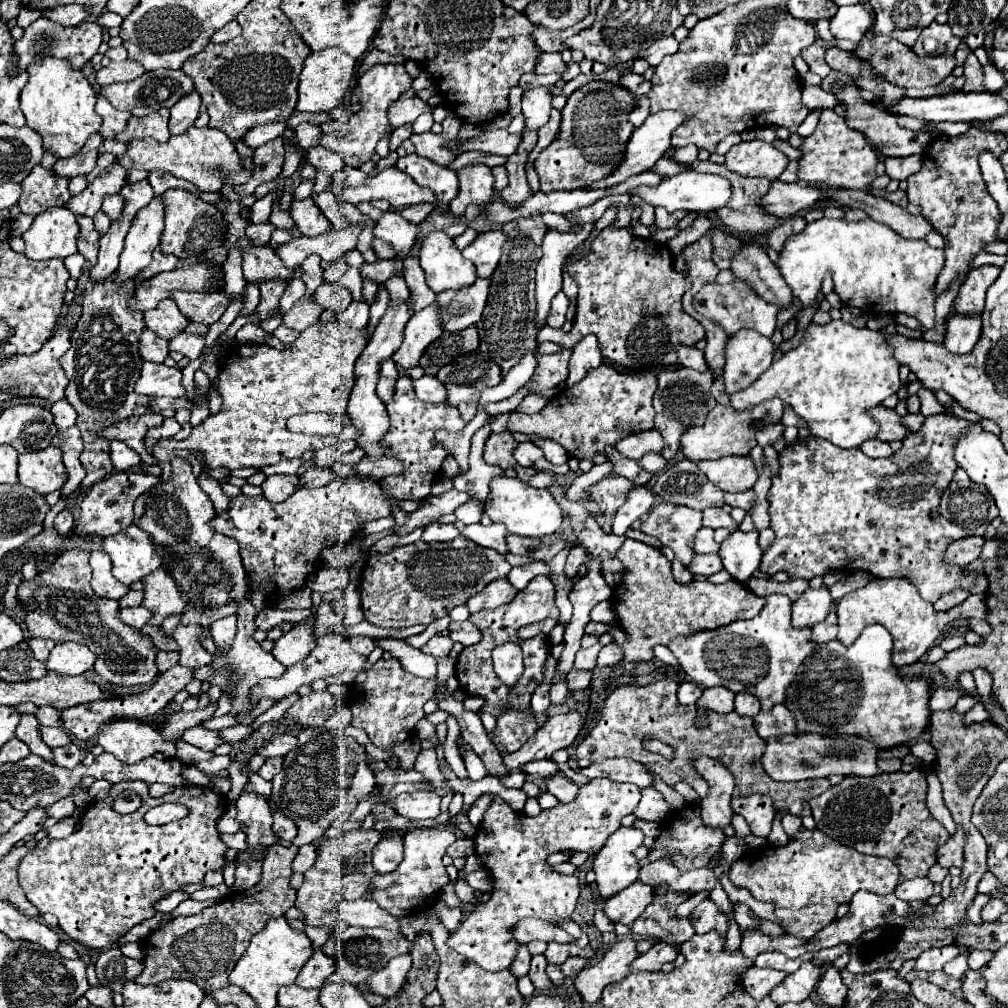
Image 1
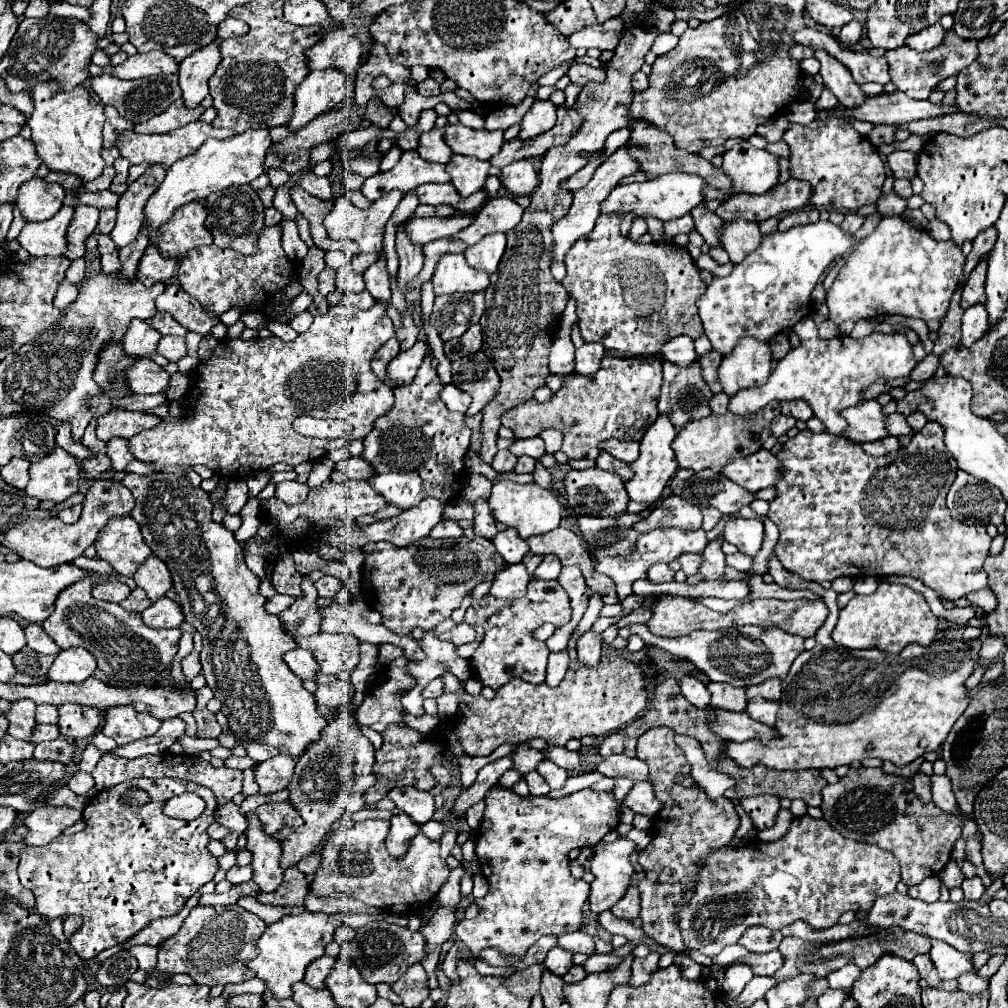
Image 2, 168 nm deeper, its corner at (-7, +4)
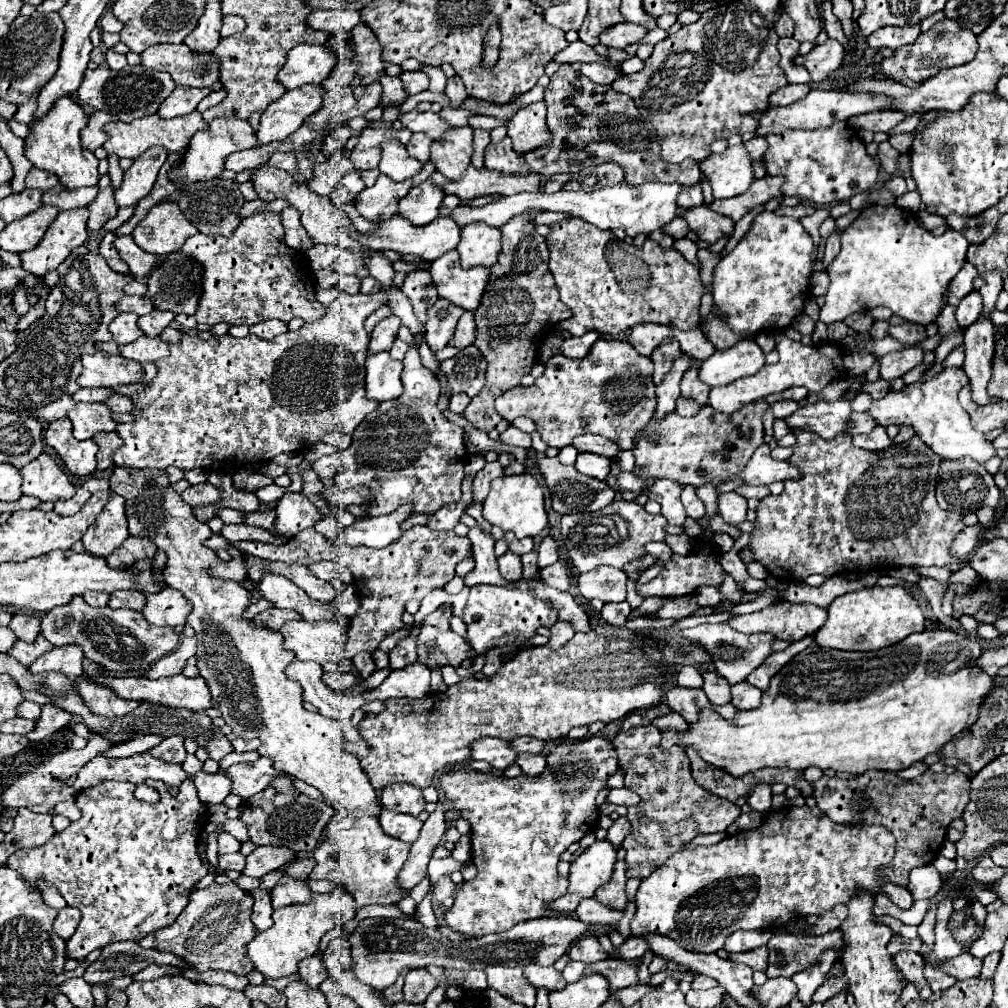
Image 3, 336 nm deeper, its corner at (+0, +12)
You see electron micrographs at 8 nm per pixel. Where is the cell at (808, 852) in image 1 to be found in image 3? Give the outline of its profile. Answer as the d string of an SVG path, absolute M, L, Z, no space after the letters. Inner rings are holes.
M780 808L768 812L764 822L746 832L726 836L718 844L682 850L642 880L636 892L636 914L630 922L632 936L658 934L678 942L690 952L710 954L724 946L724 940L736 930L764 930L784 926L798 916L824 914L836 904L846 904L856 890L878 892L886 882L876 876L878 866L890 864L896 840L884 826L844 826L832 822L820 808Z

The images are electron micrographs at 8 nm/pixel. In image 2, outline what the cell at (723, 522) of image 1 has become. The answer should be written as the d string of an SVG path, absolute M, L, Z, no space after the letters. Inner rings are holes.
M705 508L703 510L703 530L711 530L717 526L717 522L721 520L721 512L717 512L715 508Z

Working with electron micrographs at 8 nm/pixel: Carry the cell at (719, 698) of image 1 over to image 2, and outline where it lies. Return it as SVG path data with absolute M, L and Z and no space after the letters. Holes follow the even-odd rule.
M709 682L707 690L711 692L711 708L721 708L729 712L743 712L747 706L745 688L733 688L731 684L715 684Z

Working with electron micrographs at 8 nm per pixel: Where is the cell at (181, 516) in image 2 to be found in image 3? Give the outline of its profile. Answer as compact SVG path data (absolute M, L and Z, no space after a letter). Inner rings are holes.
M114 468L108 482L110 482L110 490L120 494L126 500L128 532L132 536L150 538L158 548L162 548L166 552L168 562L166 562L166 570L164 570L164 582L170 588L182 592L186 596L186 600L192 602L192 606L194 606L194 610L188 618L188 624L194 628L196 638L198 638L198 652L196 652L198 670L200 670L200 676L208 682L210 694L218 702L216 706L222 712L224 722L228 726L232 726L232 732L244 740L258 738L262 742L258 748L258 754L270 758L276 770L286 772L288 776L318 788L320 794L326 800L334 802L336 806L340 806L348 812L358 810L358 812L366 812L366 814L378 818L382 804L376 798L376 792L374 792L366 772L362 772L356 756L350 756L342 748L342 730L340 730L338 720L324 718L322 714L304 710L300 684L290 680L284 674L284 668L294 660L294 652L290 652L282 646L280 632L274 632L268 628L254 630L252 622L242 618L242 612L250 604L250 592L244 590L242 584L230 582L230 580L216 580L216 584L212 584L212 580L208 576L208 566L212 562L218 562L220 558L210 548L206 548L202 544L206 538L212 536L212 532L206 524L196 520L196 516L192 514L192 508L186 502L182 502L178 492L172 490L166 472Z

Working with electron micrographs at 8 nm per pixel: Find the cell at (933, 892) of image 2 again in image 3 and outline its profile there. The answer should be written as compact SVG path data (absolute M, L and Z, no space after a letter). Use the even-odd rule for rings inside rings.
M928 864L922 868L914 868L914 872L910 872L910 882L908 882L908 890L912 894L914 900L930 900L932 896L936 896L942 888L942 876L938 874L938 870Z

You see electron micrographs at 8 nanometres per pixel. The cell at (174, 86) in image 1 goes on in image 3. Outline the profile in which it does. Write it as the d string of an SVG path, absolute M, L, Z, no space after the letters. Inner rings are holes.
M98 66L94 70L84 72L84 80L76 92L76 100L92 106L94 110L112 112L114 116L118 116L120 122L128 124L136 118L154 114L174 88L176 88L176 84L166 72L156 72L156 70L148 70L142 66L126 66L118 72L114 72L106 66Z

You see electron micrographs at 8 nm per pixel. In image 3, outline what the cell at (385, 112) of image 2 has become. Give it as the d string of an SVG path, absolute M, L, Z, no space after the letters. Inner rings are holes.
M384 74L382 76L382 80L380 80L380 84L382 84L382 88L384 88L384 94L382 94L382 102L386 102L386 104L402 104L406 98L408 98L408 92L404 90L404 86L402 86L402 80L398 78L398 76L388 76L388 74Z

